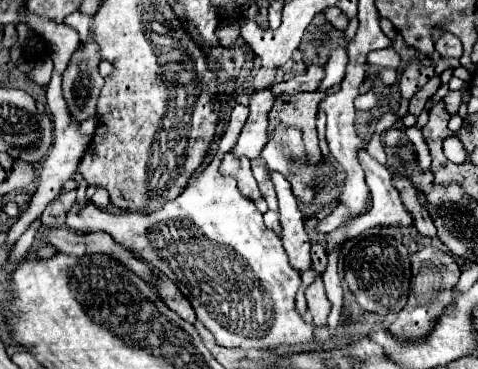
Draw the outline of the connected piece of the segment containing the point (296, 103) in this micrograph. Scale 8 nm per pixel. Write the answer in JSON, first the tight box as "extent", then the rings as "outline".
{"extent":[267,86,340,164],"outline":[[[334,86],[325,92],[299,92],[293,96],[277,96],[273,108],[269,110],[269,126],[267,136],[275,132],[277,126],[285,128],[299,128],[303,132],[303,144],[305,144],[305,160],[307,164],[321,162],[321,150],[317,144],[317,104],[328,95],[340,90],[340,86]]]}

